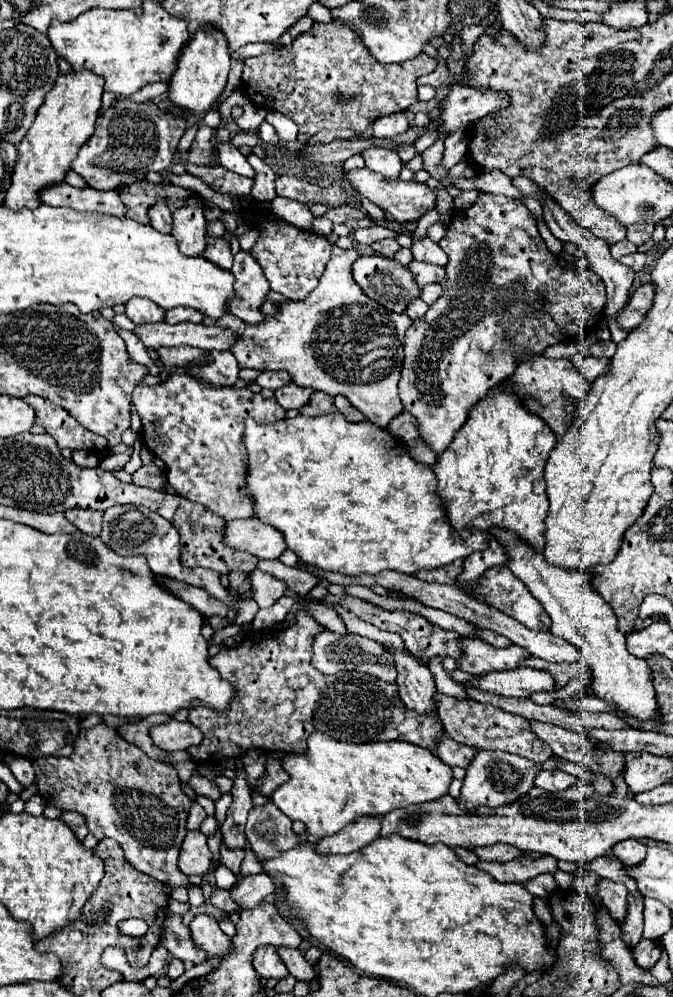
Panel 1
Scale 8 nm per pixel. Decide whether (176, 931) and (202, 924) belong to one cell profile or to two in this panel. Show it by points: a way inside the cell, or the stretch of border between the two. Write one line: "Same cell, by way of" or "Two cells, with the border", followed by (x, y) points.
Two cells, with the border (188, 925), (190, 927), (190, 932), (194, 944), (197, 945), (199, 949), (202, 949), (202, 951), (205, 951), (207, 961)

